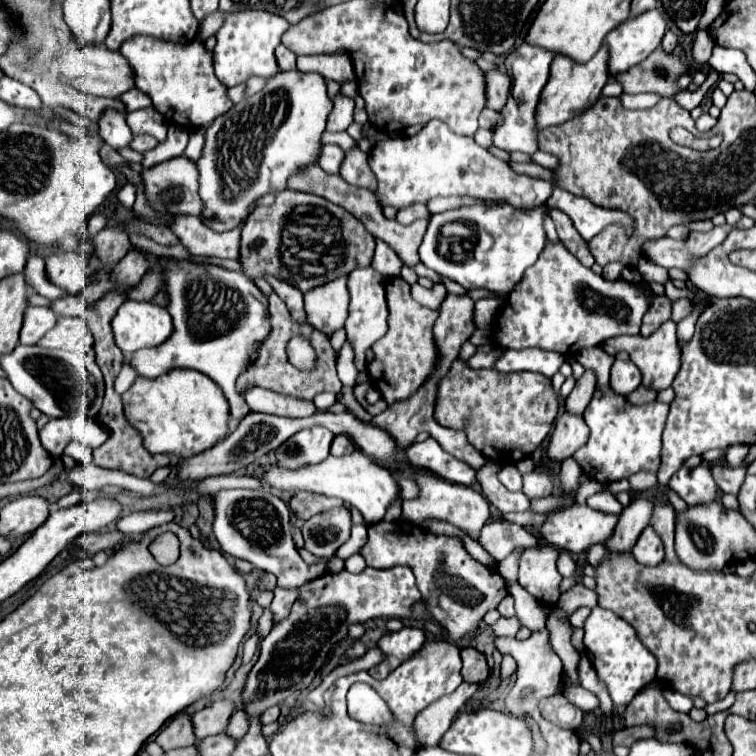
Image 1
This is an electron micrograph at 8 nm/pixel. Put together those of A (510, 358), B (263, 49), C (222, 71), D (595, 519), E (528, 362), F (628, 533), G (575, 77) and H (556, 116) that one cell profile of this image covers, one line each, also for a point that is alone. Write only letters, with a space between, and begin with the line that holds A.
A E
B C
D
F
G H

